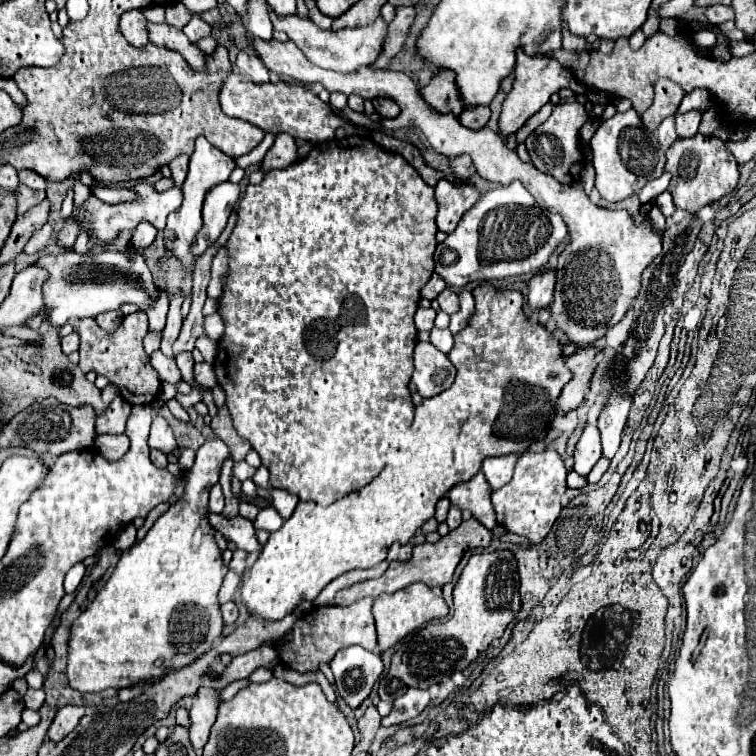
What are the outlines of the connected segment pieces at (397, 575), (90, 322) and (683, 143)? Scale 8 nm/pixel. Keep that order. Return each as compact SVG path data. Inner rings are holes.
M469 519L469 521L463 521L457 529L449 531L445 537L441 537L439 541L435 543L421 543L421 545L415 545L413 547L413 557L409 561L391 561L389 563L389 569L377 577L377 579L369 579L369 581L363 581L363 583L357 583L353 587L347 587L347 589L341 589L337 595L335 595L335 601L337 605L351 605L355 603L357 599L365 597L365 595L371 595L371 597L377 597L381 593L395 593L399 589L403 589L405 585L413 583L413 581L423 581L431 587L443 587L445 583L449 583L453 579L453 573L463 557L465 551L469 549L477 549L477 547L487 547L491 543L491 531L485 529L477 519Z
M137 311L127 317L123 317L119 329L109 337L95 319L81 319L77 325L77 333L81 337L81 349L79 349L79 367L83 373L95 371L97 375L103 375L109 379L109 383L119 387L121 397L129 405L151 405L161 389L161 381L157 371L151 367L149 357L143 351L143 337L147 335L147 315Z
M697 133L691 139L677 139L667 151L667 163L663 167L665 173L671 173L669 193L673 195L673 203L677 209L685 209L689 213L697 213L701 207L711 201L721 199L731 193L739 181L739 169L725 143L715 137L705 137Z

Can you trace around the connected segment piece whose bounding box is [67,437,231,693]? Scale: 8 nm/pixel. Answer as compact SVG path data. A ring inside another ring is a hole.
M219 437L199 447L195 465L187 471L183 499L153 523L143 541L121 555L105 587L77 617L71 627L67 661L67 679L73 689L97 693L133 683L154 684L169 669L193 663L221 635L217 591L229 569L223 565L205 517L209 489L219 483L221 467L229 457L229 447Z

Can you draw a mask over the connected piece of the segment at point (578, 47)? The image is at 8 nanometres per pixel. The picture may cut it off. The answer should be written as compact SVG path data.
M567 29L563 31L563 47L569 51L585 51L587 49L587 41L583 37L575 37L571 35Z

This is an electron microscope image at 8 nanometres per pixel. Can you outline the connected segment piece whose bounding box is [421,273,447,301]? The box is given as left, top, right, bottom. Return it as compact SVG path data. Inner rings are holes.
M433 273L431 275L431 279L427 281L427 285L421 289L421 297L425 297L425 299L429 299L429 301L433 301L443 289L445 289L447 285L445 285L445 281L443 281L443 277L441 275L437 275L437 273Z

